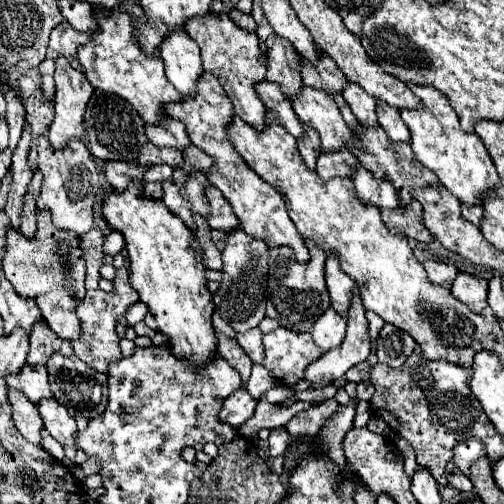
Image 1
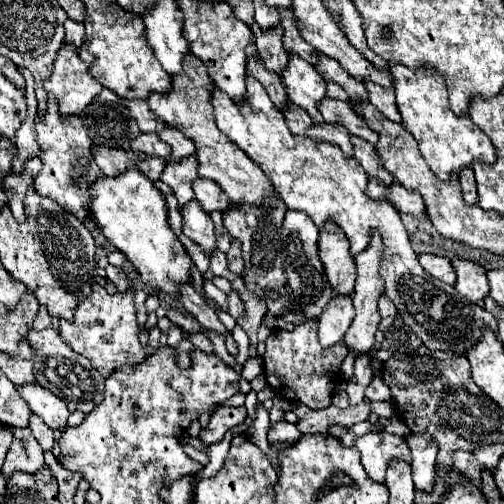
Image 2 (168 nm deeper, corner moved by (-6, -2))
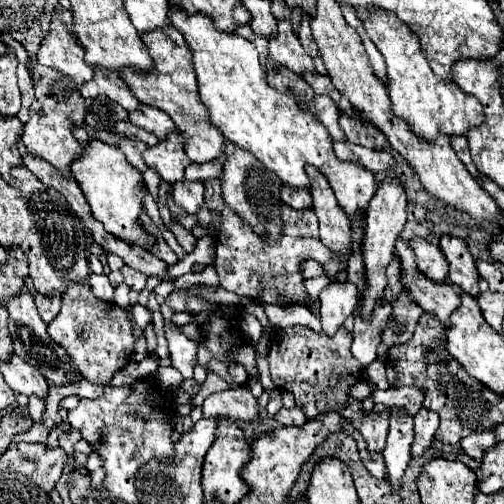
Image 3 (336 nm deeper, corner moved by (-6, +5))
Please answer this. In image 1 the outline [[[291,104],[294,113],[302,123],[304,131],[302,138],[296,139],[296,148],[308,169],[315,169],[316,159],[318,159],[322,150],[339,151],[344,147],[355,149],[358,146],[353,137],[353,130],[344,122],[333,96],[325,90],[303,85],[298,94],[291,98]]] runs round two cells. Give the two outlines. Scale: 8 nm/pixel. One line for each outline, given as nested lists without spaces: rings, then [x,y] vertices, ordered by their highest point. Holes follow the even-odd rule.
[[[303,85],[298,94],[291,98],[291,104],[298,119],[318,131],[321,149],[323,151],[339,151],[344,147],[355,149],[358,146],[357,141],[353,137],[353,130],[344,122],[333,96],[325,90]]]
[[[301,123],[304,135],[302,138],[296,139],[296,148],[308,169],[315,169],[316,159],[318,159],[319,153],[322,151],[318,131],[309,124]]]

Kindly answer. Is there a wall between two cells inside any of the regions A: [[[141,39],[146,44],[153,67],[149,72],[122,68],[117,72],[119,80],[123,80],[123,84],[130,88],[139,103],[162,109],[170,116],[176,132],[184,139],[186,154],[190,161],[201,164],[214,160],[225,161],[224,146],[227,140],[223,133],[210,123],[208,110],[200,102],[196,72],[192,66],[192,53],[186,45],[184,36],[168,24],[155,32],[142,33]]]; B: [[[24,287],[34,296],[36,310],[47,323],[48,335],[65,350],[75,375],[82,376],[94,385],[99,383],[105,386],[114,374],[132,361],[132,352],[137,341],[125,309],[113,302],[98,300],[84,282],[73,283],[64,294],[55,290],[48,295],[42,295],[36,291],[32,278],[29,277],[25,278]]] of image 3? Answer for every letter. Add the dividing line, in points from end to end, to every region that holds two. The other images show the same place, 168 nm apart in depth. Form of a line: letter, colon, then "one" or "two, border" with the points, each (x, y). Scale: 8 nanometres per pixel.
A: one
B: two, border (63, 294), (60, 300), (60, 307), (49, 323)

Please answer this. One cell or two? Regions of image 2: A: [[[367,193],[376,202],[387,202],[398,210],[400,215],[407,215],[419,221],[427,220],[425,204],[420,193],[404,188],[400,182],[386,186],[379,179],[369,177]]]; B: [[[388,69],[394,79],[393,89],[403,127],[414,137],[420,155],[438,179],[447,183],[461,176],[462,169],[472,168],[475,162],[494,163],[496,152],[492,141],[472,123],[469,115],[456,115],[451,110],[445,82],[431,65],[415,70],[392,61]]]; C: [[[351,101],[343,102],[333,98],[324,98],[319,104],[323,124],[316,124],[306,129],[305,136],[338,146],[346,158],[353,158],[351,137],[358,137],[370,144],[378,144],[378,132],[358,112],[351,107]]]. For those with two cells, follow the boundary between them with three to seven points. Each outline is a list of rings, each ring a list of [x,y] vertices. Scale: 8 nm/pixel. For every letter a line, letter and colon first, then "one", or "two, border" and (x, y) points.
A: one
B: one
C: two, border (323, 122), (340, 124), (346, 128), (351, 136)

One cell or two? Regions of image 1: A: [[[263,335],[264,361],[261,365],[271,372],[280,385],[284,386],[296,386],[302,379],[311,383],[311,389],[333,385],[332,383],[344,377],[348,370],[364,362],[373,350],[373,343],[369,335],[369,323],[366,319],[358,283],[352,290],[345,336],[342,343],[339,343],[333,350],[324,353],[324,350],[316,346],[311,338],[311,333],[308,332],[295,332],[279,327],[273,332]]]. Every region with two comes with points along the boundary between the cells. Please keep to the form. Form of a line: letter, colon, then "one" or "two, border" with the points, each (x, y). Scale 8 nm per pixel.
A: two, border (325, 353), (318, 357), (304, 371), (305, 378)

